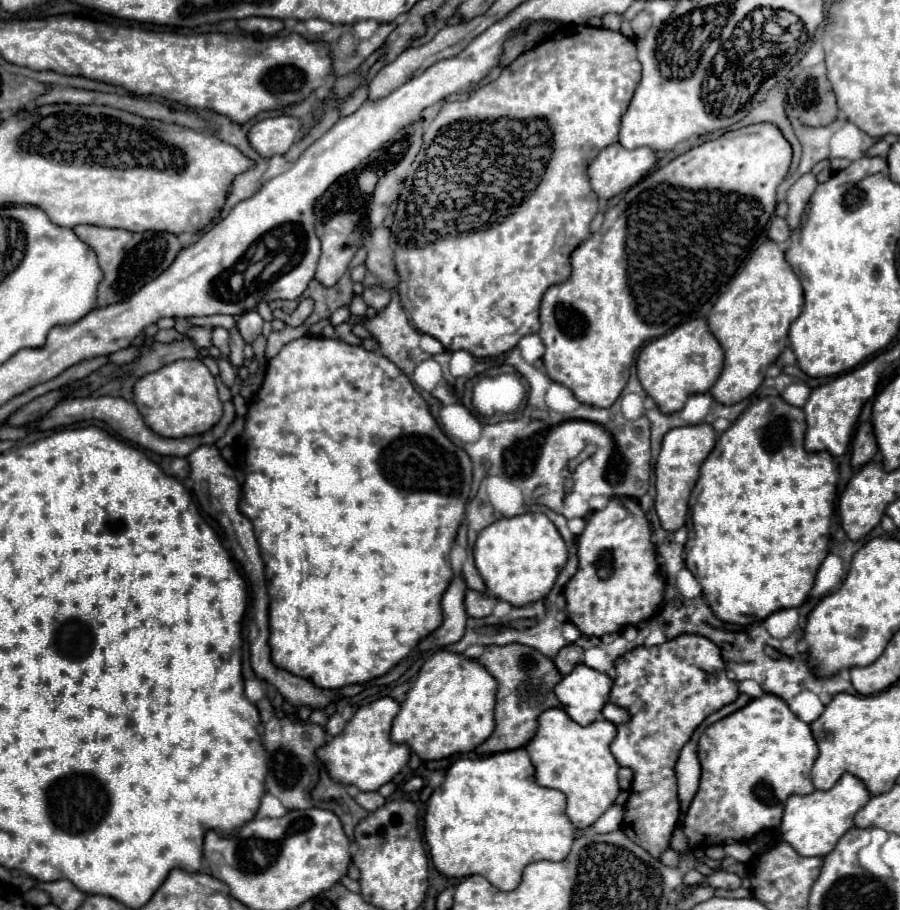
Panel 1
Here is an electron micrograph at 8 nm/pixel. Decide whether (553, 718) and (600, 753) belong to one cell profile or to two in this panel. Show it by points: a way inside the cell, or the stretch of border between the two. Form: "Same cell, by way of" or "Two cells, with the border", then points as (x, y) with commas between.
Same cell, by way of (584, 747)

